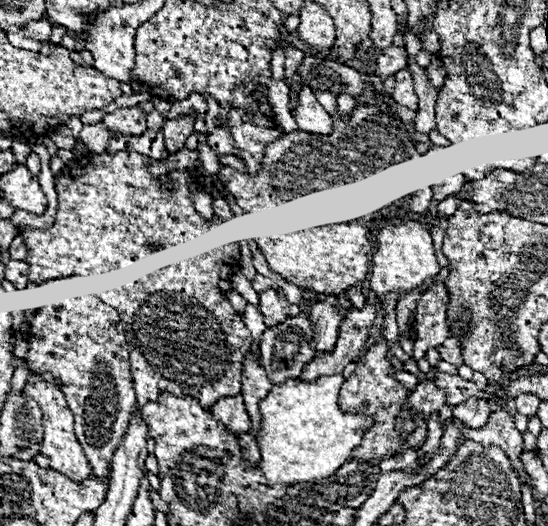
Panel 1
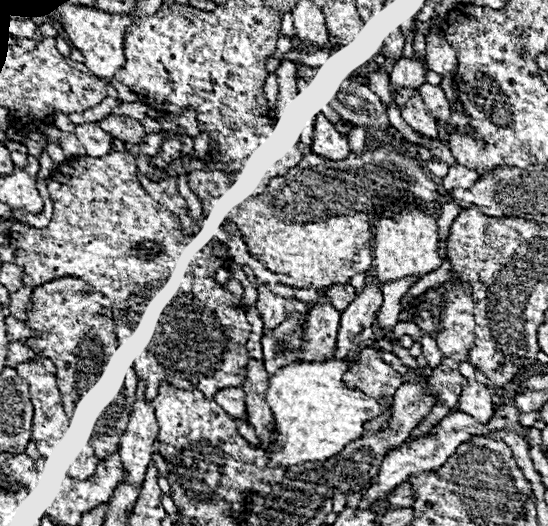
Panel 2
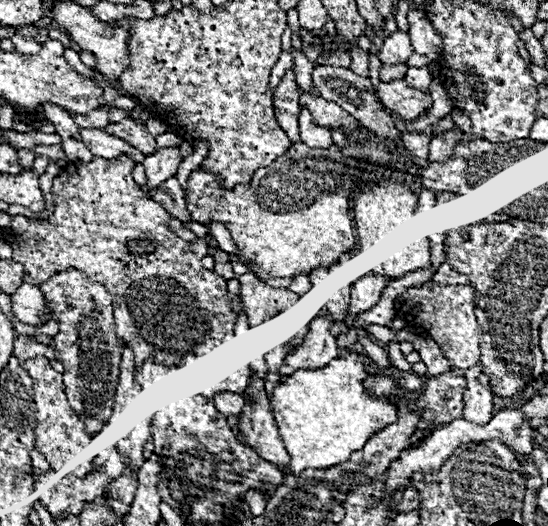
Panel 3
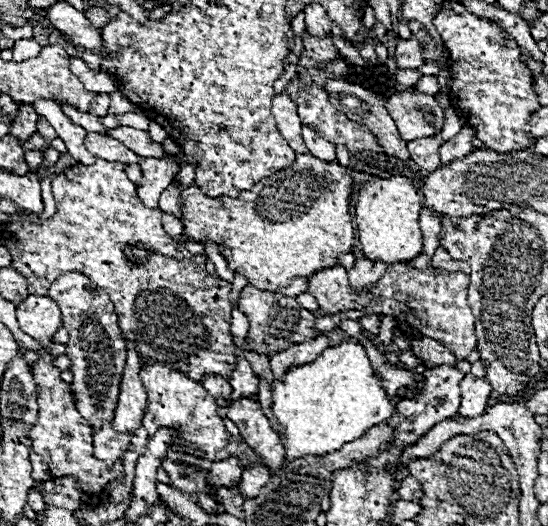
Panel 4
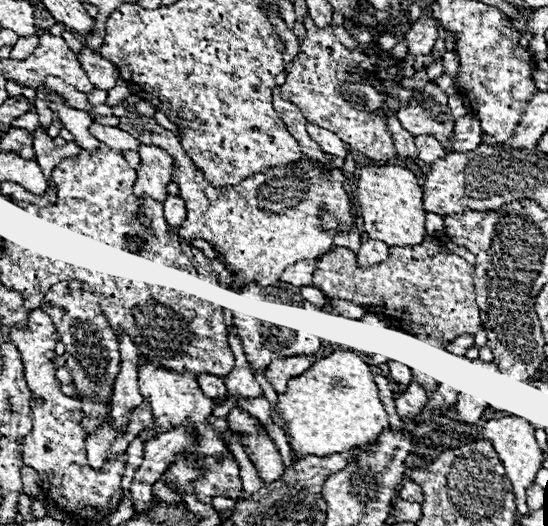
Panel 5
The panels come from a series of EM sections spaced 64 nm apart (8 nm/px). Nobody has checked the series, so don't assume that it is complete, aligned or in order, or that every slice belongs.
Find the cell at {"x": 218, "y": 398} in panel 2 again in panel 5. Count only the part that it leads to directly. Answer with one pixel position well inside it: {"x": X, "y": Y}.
{"x": 214, "y": 387}

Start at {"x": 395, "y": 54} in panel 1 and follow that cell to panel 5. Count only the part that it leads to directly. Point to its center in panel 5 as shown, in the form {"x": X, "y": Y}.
{"x": 421, "y": 38}

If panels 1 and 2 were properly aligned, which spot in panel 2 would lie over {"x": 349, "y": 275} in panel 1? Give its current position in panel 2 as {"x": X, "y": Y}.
{"x": 354, "y": 267}

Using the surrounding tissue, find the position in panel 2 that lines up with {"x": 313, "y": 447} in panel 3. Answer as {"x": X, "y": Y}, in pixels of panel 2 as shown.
{"x": 311, "y": 439}

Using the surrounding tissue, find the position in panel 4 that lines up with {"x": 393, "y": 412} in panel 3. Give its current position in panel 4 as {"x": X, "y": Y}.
{"x": 388, "y": 403}

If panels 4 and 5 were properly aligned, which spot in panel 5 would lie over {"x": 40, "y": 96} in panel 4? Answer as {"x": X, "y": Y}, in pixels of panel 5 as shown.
{"x": 44, "y": 86}

